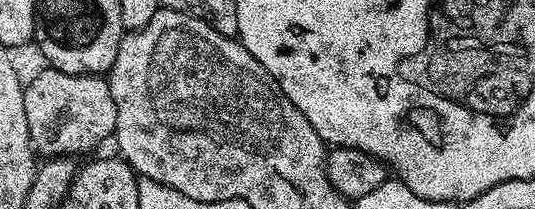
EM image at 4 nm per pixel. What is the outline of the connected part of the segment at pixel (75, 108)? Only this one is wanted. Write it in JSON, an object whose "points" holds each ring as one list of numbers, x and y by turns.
{"points":[[49,66,43,69,24,87,24,114,28,114,28,134,35,153,42,158,78,158,81,152,109,141,116,126,116,102,112,102,109,79,68,74]]}

